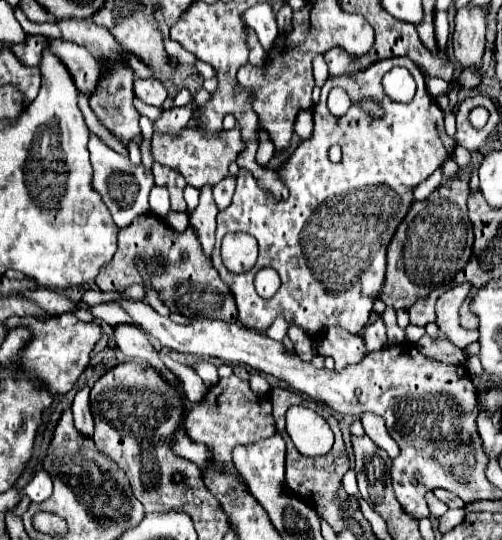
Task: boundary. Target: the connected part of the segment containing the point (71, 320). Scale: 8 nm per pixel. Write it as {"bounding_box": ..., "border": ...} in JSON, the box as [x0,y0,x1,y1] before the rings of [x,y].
{"bounding_box":[21,314,103,394],"border":[[[61,314],[45,320],[23,318],[21,324],[29,324],[33,332],[33,340],[21,352],[21,372],[31,374],[33,378],[41,378],[41,382],[53,394],[69,392],[87,368],[89,354],[93,352],[95,344],[103,338],[101,326],[95,322],[83,322],[73,314]]]}

